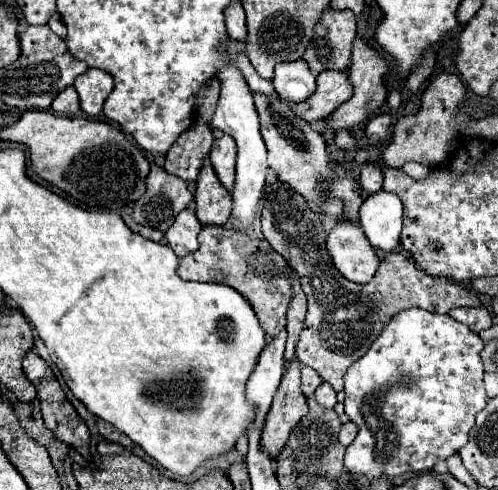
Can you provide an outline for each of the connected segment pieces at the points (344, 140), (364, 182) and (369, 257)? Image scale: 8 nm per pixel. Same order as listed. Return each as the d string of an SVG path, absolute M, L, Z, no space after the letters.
M341 130L334 135L335 144L341 149L353 151L356 148L356 140L352 137L349 131Z
M366 162L360 172L360 186L368 194L374 194L374 192L382 190L382 178L384 178L382 166L376 162Z
M340 222L328 236L328 254L336 270L358 284L366 284L378 270L378 256L358 222Z

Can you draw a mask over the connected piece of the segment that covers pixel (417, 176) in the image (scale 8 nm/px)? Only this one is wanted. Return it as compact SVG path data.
M418 162L404 164L402 170L404 170L410 178L414 178L414 180L424 180L424 178L428 178L428 174L430 174L430 168L424 166L424 164L418 164Z

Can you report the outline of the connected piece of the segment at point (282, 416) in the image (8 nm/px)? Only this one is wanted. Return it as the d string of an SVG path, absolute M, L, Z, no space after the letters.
M294 360L286 366L280 388L266 414L260 448L272 460L276 460L280 450L288 442L292 428L306 414L308 414L308 404L306 404L306 396L300 390L300 362Z

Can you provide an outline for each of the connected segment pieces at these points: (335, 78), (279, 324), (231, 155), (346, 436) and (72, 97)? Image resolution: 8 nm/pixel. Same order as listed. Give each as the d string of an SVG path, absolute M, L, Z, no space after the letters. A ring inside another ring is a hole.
M326 70L316 78L316 92L300 104L290 104L290 108L296 116L312 124L328 118L350 96L352 96L352 88L348 82L348 74Z
M204 226L198 236L200 248L180 260L178 276L184 280L216 282L238 290L252 304L262 330L276 338L286 328L286 312L292 300L292 284L288 280L290 266L266 240L236 232L226 226Z
M224 134L222 138L214 140L212 146L212 166L222 182L222 186L232 192L232 184L234 184L234 176L236 176L236 142L232 140L232 136Z
M354 422L342 424L342 430L340 430L340 444L342 444L342 446L350 446L352 440L356 438L356 434L358 434L358 426L356 426Z
M68 86L66 90L62 90L56 100L52 102L52 110L58 114L66 114L66 116L74 116L80 112L80 102L78 102L78 92L74 90L74 86Z

